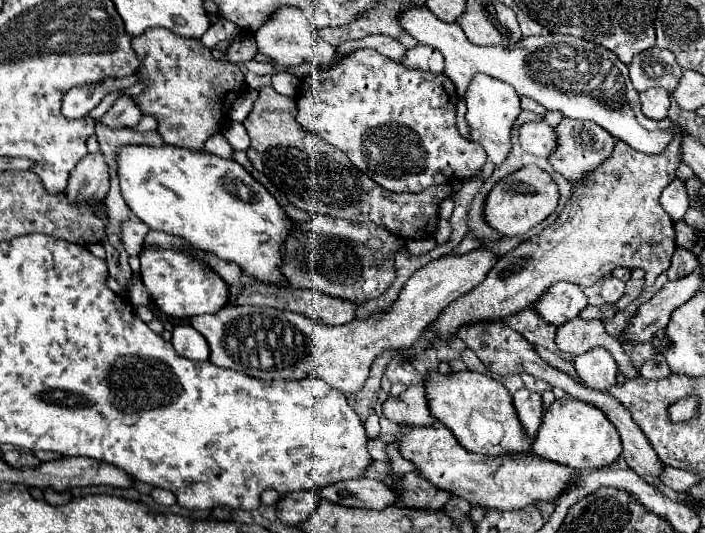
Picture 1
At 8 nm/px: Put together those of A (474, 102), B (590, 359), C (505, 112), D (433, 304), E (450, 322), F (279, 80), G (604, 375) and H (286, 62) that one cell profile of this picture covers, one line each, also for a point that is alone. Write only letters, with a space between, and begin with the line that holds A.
A C
B G
D
E
F
H

